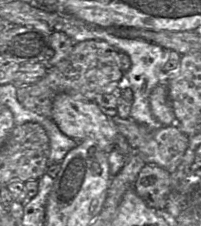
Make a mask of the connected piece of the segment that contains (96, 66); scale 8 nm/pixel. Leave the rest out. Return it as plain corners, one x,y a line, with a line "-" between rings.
86,40
75,43
69,56
55,66
48,68
46,75
38,82
17,88
17,99
27,109
30,109
44,117
51,118
54,98
61,93
81,94
89,100
102,92
110,84
119,84
124,72
119,67
119,50
102,40

